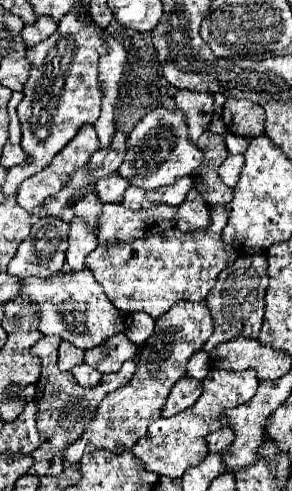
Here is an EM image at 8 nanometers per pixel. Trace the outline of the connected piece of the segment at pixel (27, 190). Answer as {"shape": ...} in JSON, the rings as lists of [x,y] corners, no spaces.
{"shape":[[[85,125],[55,157],[53,157],[53,161],[51,161],[51,165],[47,167],[47,169],[43,169],[43,173],[37,173],[35,177],[31,177],[31,179],[27,179],[27,181],[23,181],[23,185],[19,187],[19,193],[17,193],[17,201],[19,201],[19,205],[23,207],[23,209],[27,209],[29,213],[37,213],[37,211],[41,211],[41,207],[43,207],[43,201],[47,199],[47,197],[51,197],[51,195],[55,195],[59,189],[63,189],[67,183],[69,183],[69,177],[79,169],[79,167],[83,167],[85,163],[87,163],[87,159],[99,149],[101,145],[99,145],[99,139],[97,139],[97,133],[95,133],[95,129],[89,125]]]}

